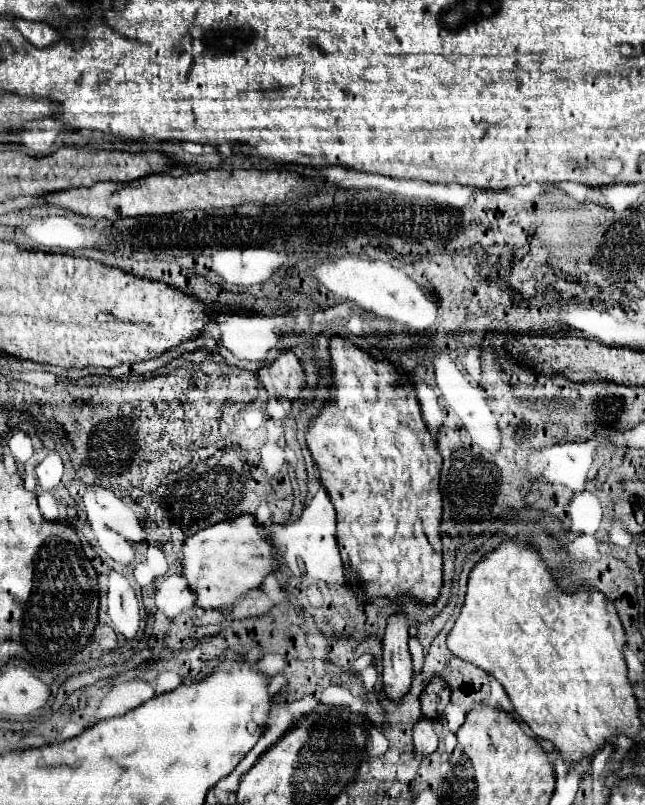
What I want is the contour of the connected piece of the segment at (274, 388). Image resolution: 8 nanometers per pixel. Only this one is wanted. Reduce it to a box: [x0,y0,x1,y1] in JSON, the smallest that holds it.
[260,349,306,401]

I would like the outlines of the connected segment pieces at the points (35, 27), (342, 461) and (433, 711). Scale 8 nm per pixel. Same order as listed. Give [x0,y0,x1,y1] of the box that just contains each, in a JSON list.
[[16,19,62,47],[306,337,442,605],[420,679,450,721]]

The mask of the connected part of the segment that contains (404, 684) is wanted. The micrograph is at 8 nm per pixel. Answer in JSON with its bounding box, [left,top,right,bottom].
[382,615,412,703]

